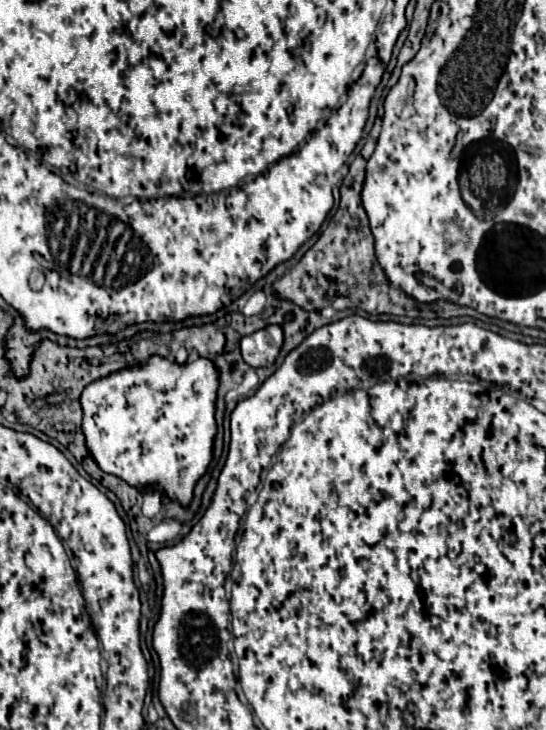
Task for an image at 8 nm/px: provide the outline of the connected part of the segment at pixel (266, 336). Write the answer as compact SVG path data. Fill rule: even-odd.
M268 325L260 331L254 331L240 341L242 357L250 367L264 367L276 361L284 343L284 331L280 325Z

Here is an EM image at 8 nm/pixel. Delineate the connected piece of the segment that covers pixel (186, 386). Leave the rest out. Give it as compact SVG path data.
M162 355L148 357L146 363L124 367L102 379L92 381L80 395L82 405L82 433L86 447L96 465L136 489L160 491L170 501L188 507L194 497L194 485L206 473L216 439L216 393L218 369L212 359L198 357L192 363L176 363Z

